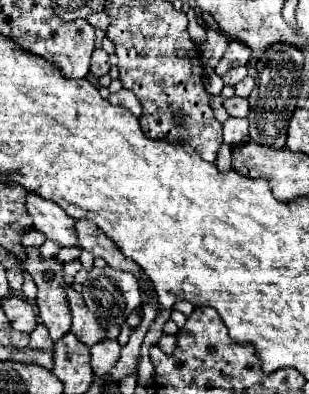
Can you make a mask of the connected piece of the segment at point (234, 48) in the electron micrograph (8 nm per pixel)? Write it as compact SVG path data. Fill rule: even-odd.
M229 41L229 47L227 47L227 51L223 53L219 65L215 67L215 73L217 73L217 75L223 75L227 69L237 67L237 65L247 65L249 61L251 61L249 49L247 49L245 45L241 45L241 43Z

